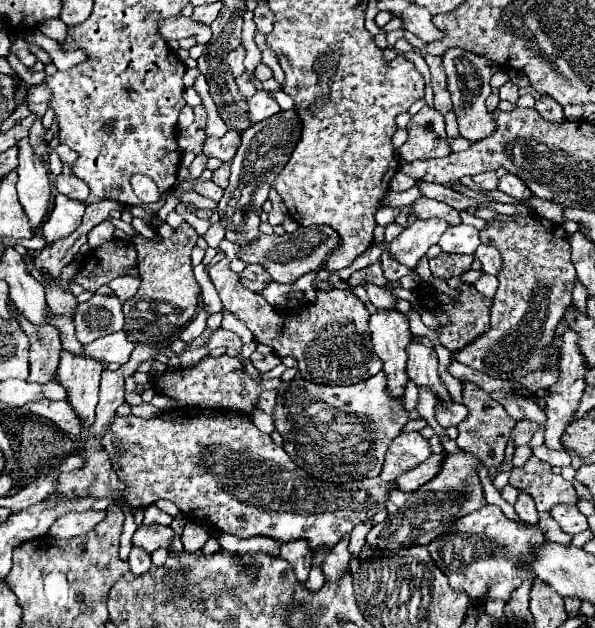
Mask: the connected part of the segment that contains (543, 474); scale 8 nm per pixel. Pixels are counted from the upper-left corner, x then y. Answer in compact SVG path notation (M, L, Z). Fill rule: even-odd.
M531 456L523 468L511 470L509 484L515 486L517 490L525 490L533 496L533 500L537 504L537 512L541 516L539 524L541 524L541 528L549 528L547 536L551 538L551 542L571 544L573 538L569 534L563 534L559 530L559 526L555 524L555 520L549 518L551 506L555 506L559 502L577 504L579 496L571 482L563 480L561 476L551 474L551 466L547 462Z

